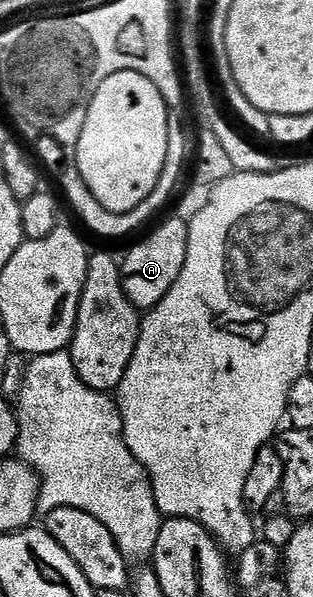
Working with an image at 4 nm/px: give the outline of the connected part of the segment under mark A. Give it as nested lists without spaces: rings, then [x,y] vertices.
[[[168,220],[160,224],[148,237],[144,244],[136,244],[122,260],[122,275],[126,298],[137,310],[151,310],[166,298],[166,294],[174,286],[178,274],[182,274],[182,266],[186,262],[188,249],[188,224],[180,220]]]

